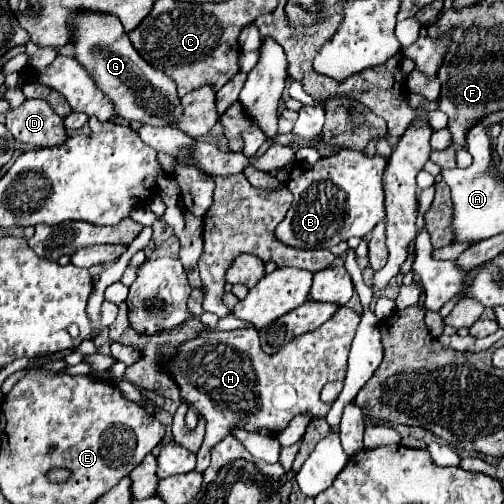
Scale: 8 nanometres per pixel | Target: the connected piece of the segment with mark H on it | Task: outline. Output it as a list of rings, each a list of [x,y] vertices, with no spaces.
[[[343,306],[331,320],[319,326],[319,330],[291,340],[273,356],[261,350],[259,332],[255,332],[255,328],[241,328],[201,334],[181,344],[173,358],[163,358],[159,364],[175,378],[175,384],[179,384],[181,400],[199,410],[207,420],[205,442],[197,454],[195,472],[203,474],[209,468],[211,446],[223,440],[233,426],[241,426],[249,432],[257,432],[259,428],[281,432],[301,412],[325,418],[332,403],[320,400],[321,388],[327,382],[343,380],[347,372],[347,352],[359,320],[361,316],[357,312]]]

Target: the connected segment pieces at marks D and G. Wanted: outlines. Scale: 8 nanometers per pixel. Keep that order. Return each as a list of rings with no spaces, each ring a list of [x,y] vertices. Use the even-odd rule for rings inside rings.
[[[25,100],[19,108],[11,108],[5,114],[5,124],[17,140],[35,148],[57,146],[67,140],[63,118],[45,100]]]
[[[77,12],[71,20],[71,26],[75,26],[75,58],[87,68],[87,72],[95,78],[99,88],[111,98],[121,118],[129,122],[141,120],[143,124],[151,126],[169,126],[173,120],[181,118],[175,82],[167,74],[155,70],[137,54],[115,16],[101,16],[99,12]]]

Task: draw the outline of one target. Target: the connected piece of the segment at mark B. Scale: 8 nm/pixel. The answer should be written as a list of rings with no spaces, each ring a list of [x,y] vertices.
[[[341,150],[331,158],[321,158],[315,164],[295,164],[289,174],[289,190],[293,192],[293,204],[285,220],[277,226],[275,236],[293,248],[331,248],[351,236],[365,238],[377,222],[385,220],[383,204],[383,168],[387,160],[383,156],[365,158],[357,150]]]

